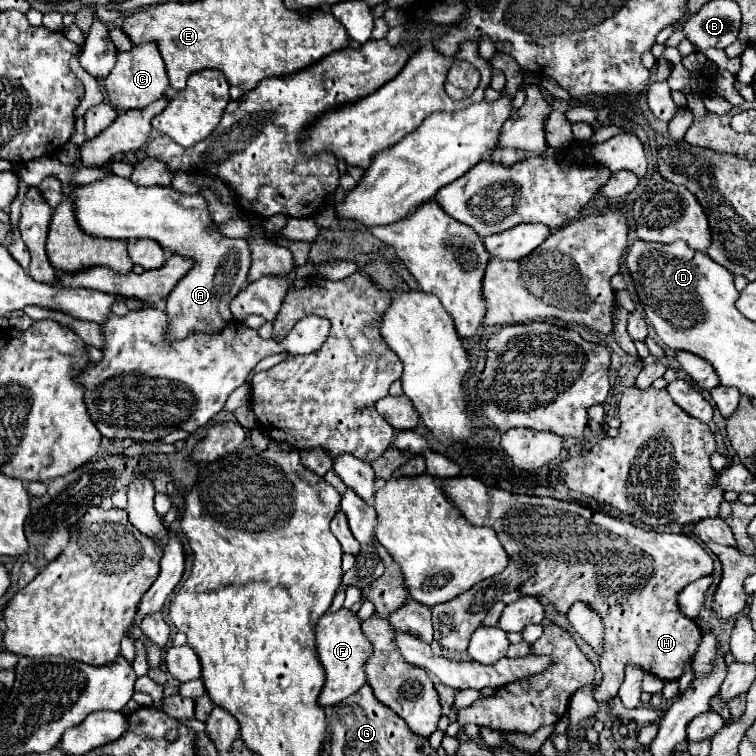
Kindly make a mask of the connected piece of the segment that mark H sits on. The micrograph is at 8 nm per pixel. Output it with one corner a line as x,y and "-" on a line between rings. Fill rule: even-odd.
455,476
449,480
443,480
443,490
447,492
449,500
463,512
463,516
475,524
475,526
489,526
497,532
497,538
501,540
505,552
509,556
525,556
535,568
535,578
527,580
521,586
521,592
525,590
551,590
551,584
555,588
571,588
579,592
563,592
563,590
551,590
551,592
527,592
527,596
545,596
549,602
561,612
567,614
569,606
577,600
591,604
603,624
605,624
605,652
599,658
603,682
597,686
595,698
599,702
605,702
607,698
615,696
621,682
623,672
629,662
637,662
645,672
654,674
661,680
678,680
683,676
683,668
693,660
697,646
701,642
701,628
695,620
683,616
677,606
677,592
679,588
687,586
691,580
703,578
709,572
713,572
713,560
711,556
693,540
683,538
681,534
665,534
655,532
651,528
639,528
635,524
623,522
619,518
613,518
603,512
591,512
591,508
585,508
575,502
561,502
553,498
539,498
539,496
521,496
511,494
499,488
485,486
481,480
471,476
-
615,628
623,628
623,634
615,632

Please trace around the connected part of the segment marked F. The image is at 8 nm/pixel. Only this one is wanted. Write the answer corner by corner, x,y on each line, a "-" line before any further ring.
339,610
339,612
327,612
317,622
317,652
319,660
325,668
327,680
319,696
321,706
335,706
347,696
355,694
365,684
365,662
373,652
373,644
365,638
361,630
361,620
351,610

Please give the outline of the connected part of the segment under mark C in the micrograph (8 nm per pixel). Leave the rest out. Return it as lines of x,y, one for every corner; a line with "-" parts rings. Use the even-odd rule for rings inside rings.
153,42
133,46
129,52
117,52
117,62
111,74
103,80
105,94
109,104
115,110
139,110
149,106
151,102
163,98
169,90
169,80
165,74
165,64
161,60
161,54

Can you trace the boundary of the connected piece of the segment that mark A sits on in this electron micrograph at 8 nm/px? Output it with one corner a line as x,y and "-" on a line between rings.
109,176
101,182
75,186
75,214
83,232
99,238
151,238
171,254
191,258
195,264
183,282
167,296
169,338
183,340
189,332
221,332
231,320
229,302
247,284
251,250
247,240
231,240
211,220
201,194
183,194
173,186
135,186
127,178

